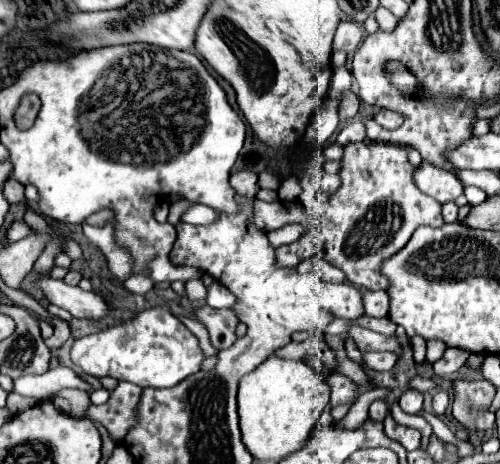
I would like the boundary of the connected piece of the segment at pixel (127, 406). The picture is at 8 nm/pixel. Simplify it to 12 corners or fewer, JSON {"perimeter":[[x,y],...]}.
{"perimeter":[[118,382],[102,406],[86,416],[100,422],[122,444],[136,420],[142,388]]}

